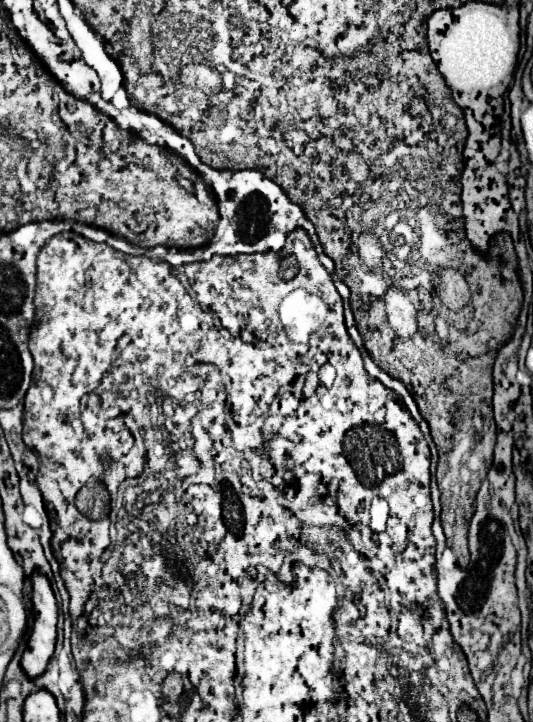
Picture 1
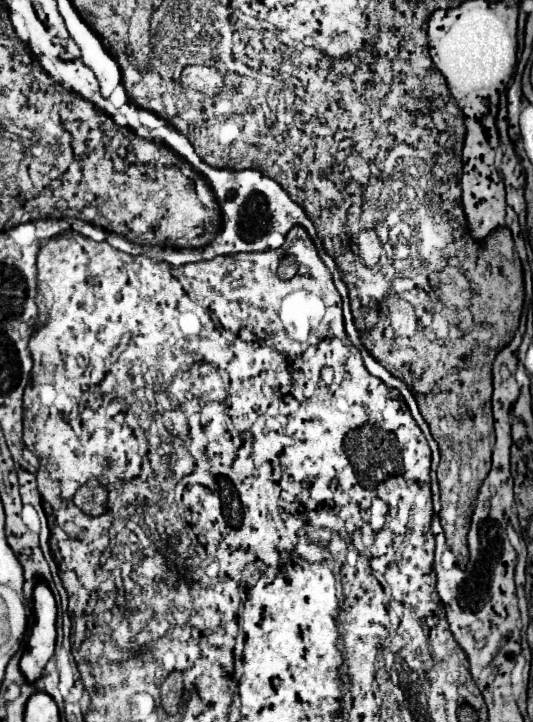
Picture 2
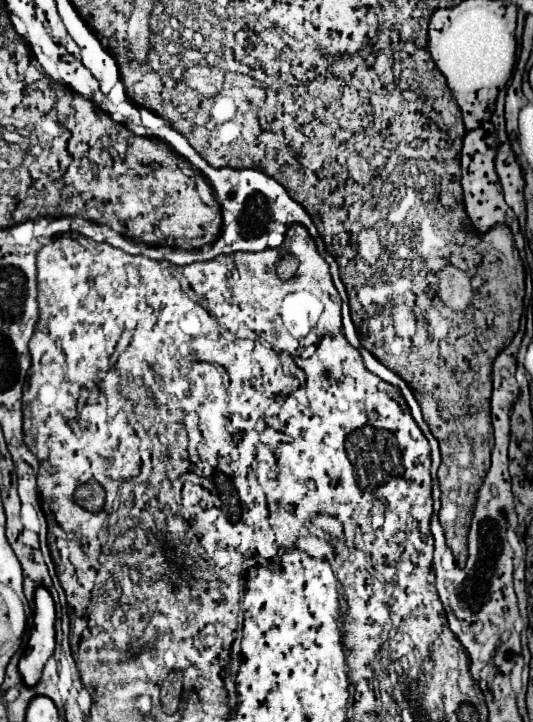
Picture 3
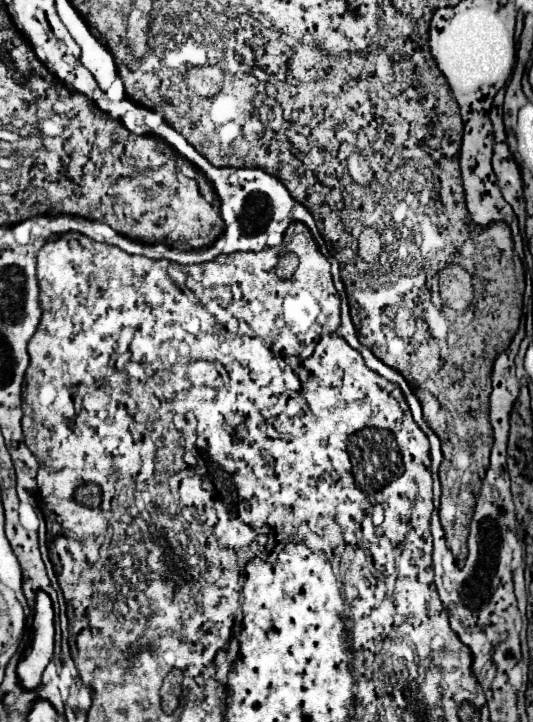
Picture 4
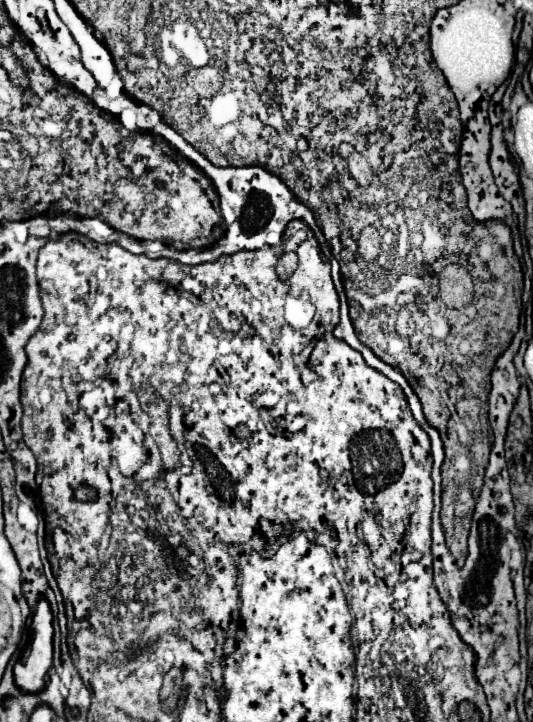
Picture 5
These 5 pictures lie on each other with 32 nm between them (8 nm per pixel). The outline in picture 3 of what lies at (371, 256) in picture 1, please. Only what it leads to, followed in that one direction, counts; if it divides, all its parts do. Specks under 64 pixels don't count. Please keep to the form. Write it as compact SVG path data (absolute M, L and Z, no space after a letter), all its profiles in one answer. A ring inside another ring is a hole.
M366 228L360 232L358 236L358 254L362 256L362 260L366 260L366 264L374 264L380 254L382 254L384 246L376 234L374 228Z

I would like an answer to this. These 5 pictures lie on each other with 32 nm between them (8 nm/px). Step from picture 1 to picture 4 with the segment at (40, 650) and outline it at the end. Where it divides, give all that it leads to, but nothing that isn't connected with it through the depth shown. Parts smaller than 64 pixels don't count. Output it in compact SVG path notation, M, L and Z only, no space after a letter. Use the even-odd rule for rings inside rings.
M38 592L30 636L30 654L16 666L22 688L36 690L42 684L42 674L54 652L54 610L46 592Z

